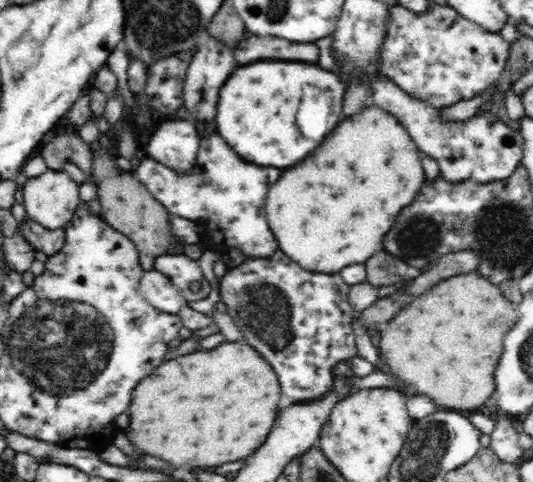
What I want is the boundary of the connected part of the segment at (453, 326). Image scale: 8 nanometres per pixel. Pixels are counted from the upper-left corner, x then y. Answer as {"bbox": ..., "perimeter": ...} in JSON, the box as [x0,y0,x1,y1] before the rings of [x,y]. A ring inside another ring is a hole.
{"bbox":[377,274,517,411],"perimeter":[[[463,274],[463,276],[455,276],[455,278],[447,278],[445,282],[439,282],[437,286],[433,286],[433,290],[427,290],[425,294],[421,294],[421,298],[415,298],[405,310],[399,312],[397,318],[393,318],[382,327],[377,336],[377,347],[382,355],[383,361],[389,365],[390,372],[397,374],[405,384],[413,386],[419,394],[429,396],[437,406],[442,409],[455,409],[464,411],[475,411],[483,407],[483,402],[487,402],[491,398],[491,394],[495,392],[495,382],[493,382],[493,372],[497,366],[497,360],[503,352],[503,338],[509,332],[509,326],[513,326],[513,322],[517,322],[517,312],[513,308],[513,304],[507,302],[507,298],[503,296],[503,292],[499,290],[499,286],[493,286],[491,282],[487,282],[485,278],[481,278],[479,274]]]}

